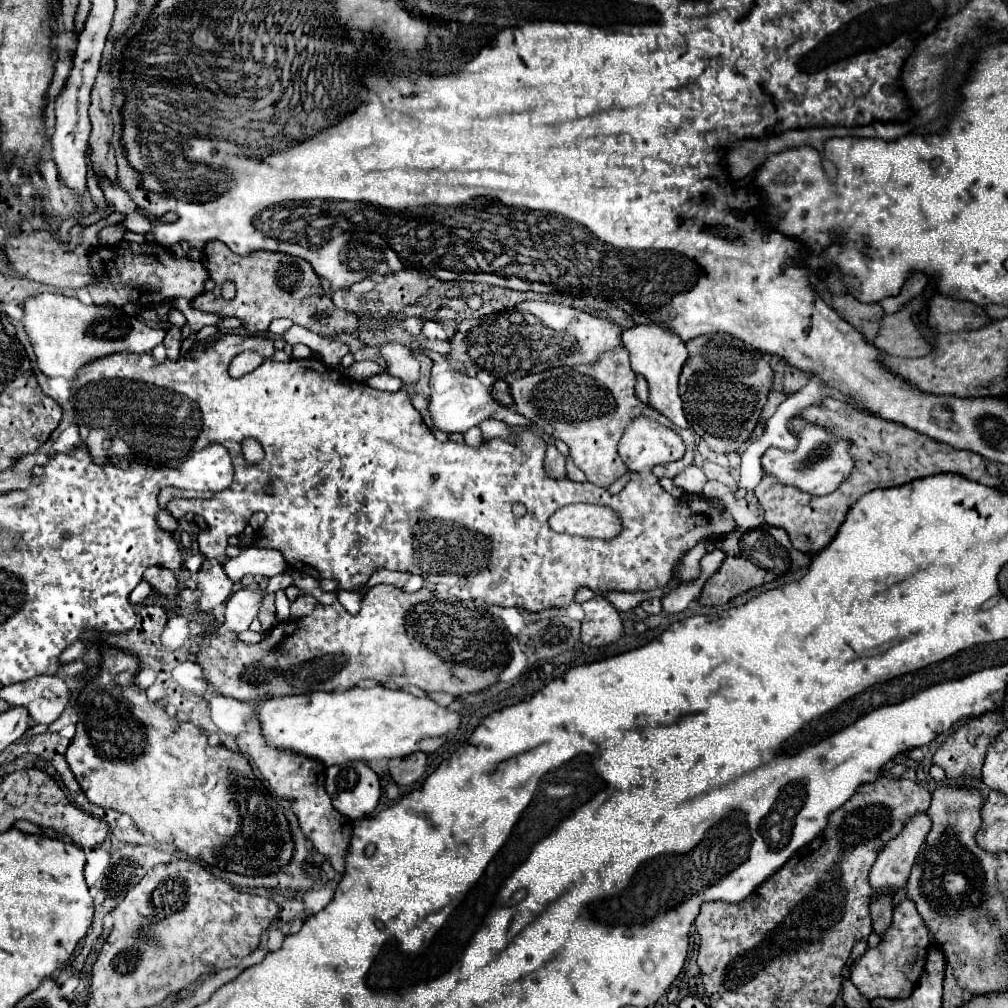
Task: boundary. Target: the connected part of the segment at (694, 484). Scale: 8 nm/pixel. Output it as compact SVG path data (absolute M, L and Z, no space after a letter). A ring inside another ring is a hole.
M688 466L672 482L674 482L674 486L684 488L688 494L700 494L702 486L706 484L706 476L704 476L704 472L700 468Z

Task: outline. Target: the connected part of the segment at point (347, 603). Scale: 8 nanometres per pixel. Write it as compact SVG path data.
M338 592L338 598L340 598L340 604L350 612L350 614L356 614L360 610L360 594L354 594L354 596L346 596L346 592Z

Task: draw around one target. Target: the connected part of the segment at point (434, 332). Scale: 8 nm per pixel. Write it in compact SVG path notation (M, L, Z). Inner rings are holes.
M422 318L422 334L426 340L434 342L434 340L448 340L450 336L446 334L446 330L442 328L440 322L436 320L428 320L428 318Z

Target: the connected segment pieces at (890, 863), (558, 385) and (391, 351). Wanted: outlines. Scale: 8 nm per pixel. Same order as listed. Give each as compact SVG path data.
M918 814L904 826L904 830L896 838L892 838L884 846L884 850L878 854L878 860L870 870L870 886L874 890L870 902L882 898L888 892L896 894L906 884L928 830L930 830L928 814Z
M618 346L616 350L604 352L592 364L550 368L546 372L530 374L510 384L516 412L538 424L538 428L542 428L550 436L566 442L574 464L596 486L610 486L626 472L626 464L618 454L618 442L628 422L632 422L634 418L652 418L672 430L672 424L662 414L636 400L636 374L632 372L628 358L628 350L624 346Z
M384 344L380 352L388 364L386 372L394 378L400 378L404 386L416 386L420 378L420 366L408 346L400 344Z

